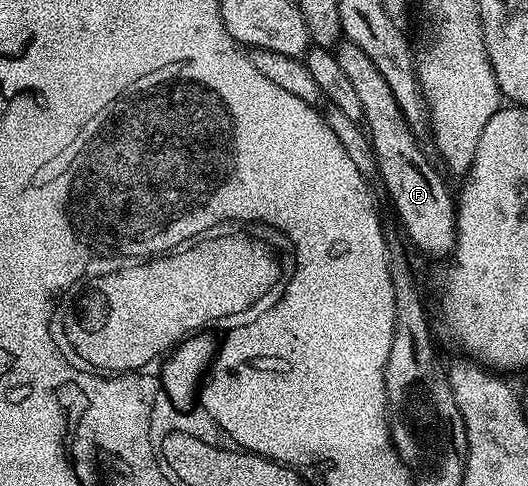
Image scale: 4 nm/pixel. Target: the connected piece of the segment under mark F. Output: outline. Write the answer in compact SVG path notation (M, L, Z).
M348 42L338 43L335 55L343 74L347 74L359 97L363 124L376 156L376 171L393 199L393 206L410 242L429 256L448 257L457 246L454 193L453 196L449 193L444 178L417 145L418 137L406 122L403 110L399 110L399 102L395 102L391 86L387 86L383 74L375 70L375 62L371 62L371 58L367 58L359 46Z

